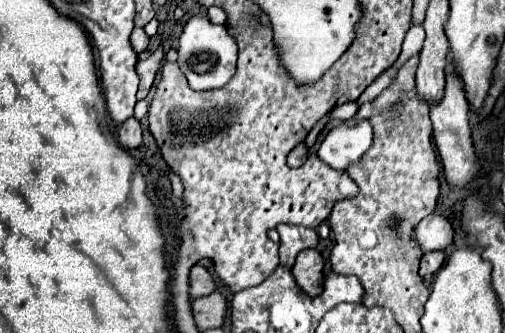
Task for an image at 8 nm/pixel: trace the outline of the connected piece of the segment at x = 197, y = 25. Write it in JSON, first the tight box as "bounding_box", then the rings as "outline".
{"bounding_box":[179,17,237,91],"outline":[[[191,17],[187,21],[179,37],[179,65],[191,89],[207,91],[225,87],[231,81],[231,75],[235,75],[235,63],[237,63],[237,43],[223,25],[213,25],[207,17]]]}

